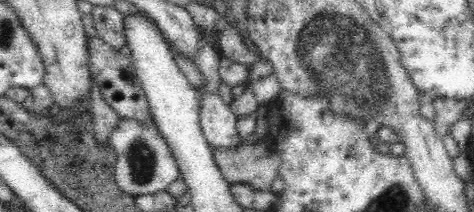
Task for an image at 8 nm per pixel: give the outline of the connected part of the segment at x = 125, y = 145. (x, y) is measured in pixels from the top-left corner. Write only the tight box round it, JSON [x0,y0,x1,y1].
[107,118,180,195]

